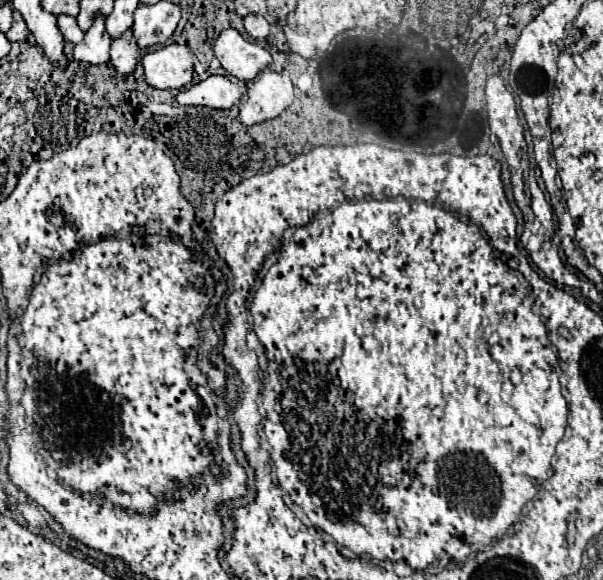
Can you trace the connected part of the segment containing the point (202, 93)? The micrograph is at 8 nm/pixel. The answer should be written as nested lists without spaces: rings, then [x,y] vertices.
[[[210,76],[196,86],[182,90],[176,100],[184,106],[208,106],[216,110],[230,110],[238,106],[242,98],[240,86],[230,82],[226,76]]]

